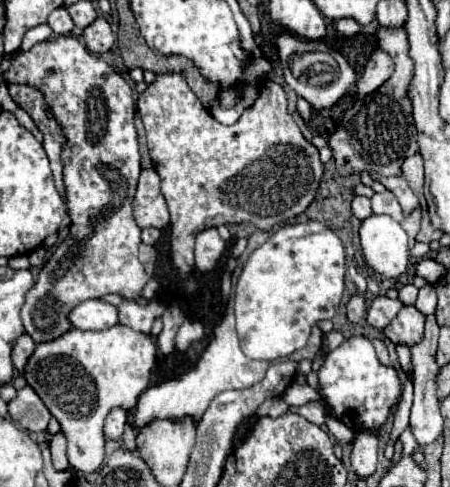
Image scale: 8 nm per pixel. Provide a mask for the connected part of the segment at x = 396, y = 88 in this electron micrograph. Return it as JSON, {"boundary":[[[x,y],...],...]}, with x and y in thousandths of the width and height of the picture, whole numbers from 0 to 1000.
{"boundary":[[[844,55],[838,64],[844,101],[871,113],[878,131],[876,154],[831,191],[813,195],[809,207],[791,207],[773,228],[764,228],[751,265],[733,277],[733,302],[751,355],[773,363],[787,355],[822,351],[831,372],[844,372],[862,392],[871,392],[893,421],[898,441],[929,425],[929,405],[911,388],[907,372],[893,363],[898,326],[929,314],[916,216],[902,195],[902,183],[916,162],[916,121],[907,117],[907,80],[893,55]]]}

